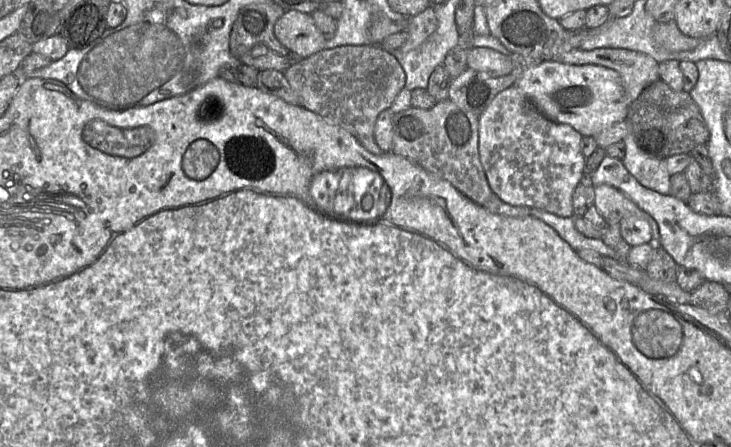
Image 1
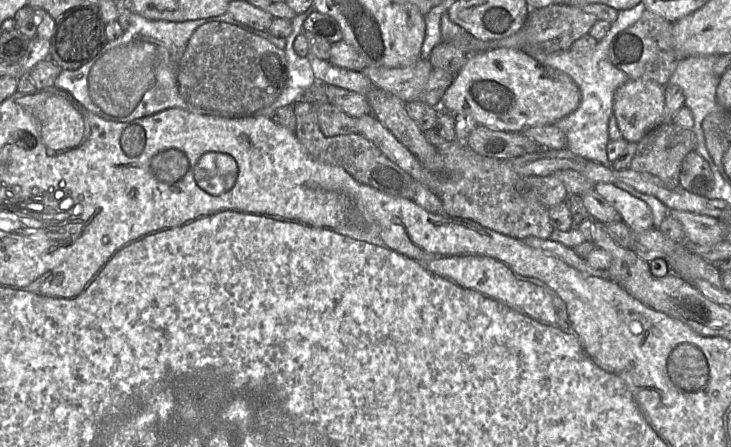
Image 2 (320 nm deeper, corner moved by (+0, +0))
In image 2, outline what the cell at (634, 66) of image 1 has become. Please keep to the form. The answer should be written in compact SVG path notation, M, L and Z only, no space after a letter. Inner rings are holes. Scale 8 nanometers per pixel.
M629 79L613 97L613 115L622 137L638 143L663 122L664 106L664 86L652 80Z

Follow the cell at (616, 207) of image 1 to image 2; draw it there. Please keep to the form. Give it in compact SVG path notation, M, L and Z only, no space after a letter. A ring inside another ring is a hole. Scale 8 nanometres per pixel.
M599 182L595 189L619 212L622 220L633 232L643 232L654 227L652 211L643 200L613 183Z

